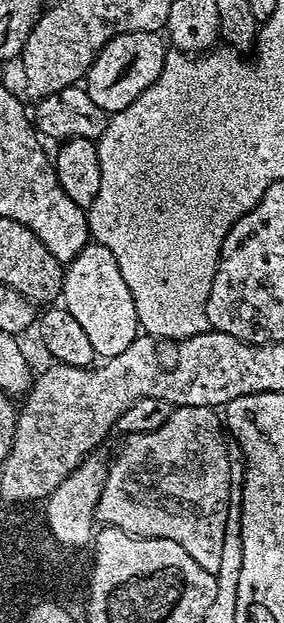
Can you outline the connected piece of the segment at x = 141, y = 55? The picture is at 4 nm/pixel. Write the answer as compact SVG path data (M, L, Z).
M127 31L115 34L101 48L84 75L83 86L87 95L106 115L123 111L123 107L131 107L131 103L135 103L135 99L139 99L139 95L143 95L143 91L155 83L155 79L159 79L166 52L167 41L160 32Z

